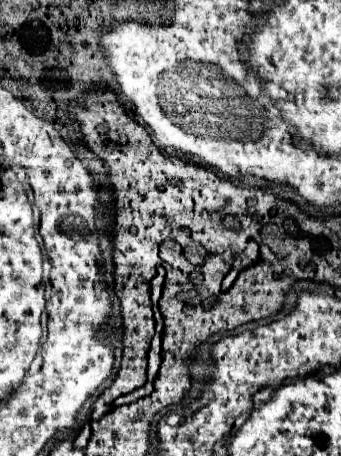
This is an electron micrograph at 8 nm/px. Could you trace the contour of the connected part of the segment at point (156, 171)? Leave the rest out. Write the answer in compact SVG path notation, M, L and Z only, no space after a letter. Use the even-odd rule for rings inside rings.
M111 92L103 94L89 94L77 100L79 106L71 108L75 118L83 124L83 136L87 146L105 160L109 166L109 176L115 194L115 208L117 208L117 224L115 224L115 294L121 300L121 314L123 314L123 360L121 370L113 386L103 392L103 400L115 400L121 394L133 392L147 382L147 356L153 338L153 310L151 310L151 278L157 272L157 264L163 260L159 258L159 244L163 240L183 240L183 232L187 236L195 236L195 232L235 232L235 228L247 228L247 224L259 224L259 216L271 216L271 210L277 206L277 198L265 194L259 188L239 188L217 178L213 172L201 170L191 162L183 162L179 158L165 158L157 146L151 144L151 138L145 128L133 128L133 120L129 120ZM203 212L227 212L227 216L203 216Z

